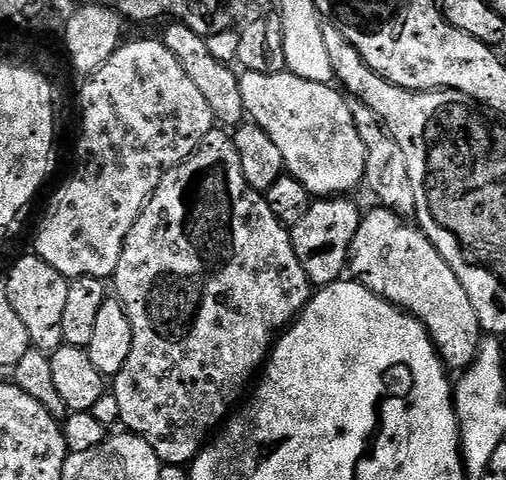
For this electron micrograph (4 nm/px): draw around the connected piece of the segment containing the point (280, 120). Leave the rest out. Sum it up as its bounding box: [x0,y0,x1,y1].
[238,71,366,198]

